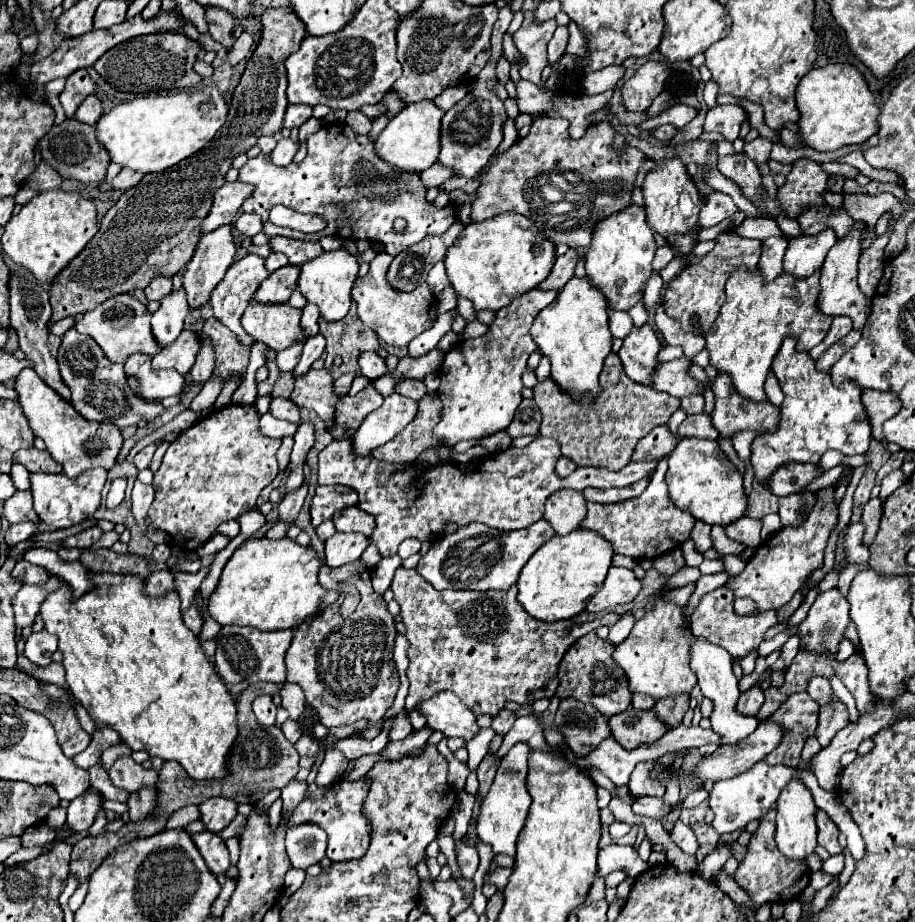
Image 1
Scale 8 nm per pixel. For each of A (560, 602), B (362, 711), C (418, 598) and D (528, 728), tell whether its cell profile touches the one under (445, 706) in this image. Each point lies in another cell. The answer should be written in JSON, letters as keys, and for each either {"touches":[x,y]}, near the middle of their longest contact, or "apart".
{"A":"apart","B":"apart","C":{"touches":[455,695]},"D":"apart"}

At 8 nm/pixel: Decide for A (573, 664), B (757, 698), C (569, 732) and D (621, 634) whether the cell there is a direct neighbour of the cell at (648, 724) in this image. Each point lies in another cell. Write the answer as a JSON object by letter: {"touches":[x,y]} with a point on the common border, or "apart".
{"A":{"touches":[621,712]},"B":"apart","C":{"touches":[610,726]},"D":"apart"}

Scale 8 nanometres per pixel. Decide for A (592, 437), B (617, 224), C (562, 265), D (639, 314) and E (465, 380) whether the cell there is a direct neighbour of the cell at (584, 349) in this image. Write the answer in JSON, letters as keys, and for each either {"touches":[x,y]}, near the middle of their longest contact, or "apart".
{"A":{"touches":[588,396]},"B":{"touches":[599,292]},"C":{"touches":[566,283]},"D":"apart","E":{"touches":[534,319]}}

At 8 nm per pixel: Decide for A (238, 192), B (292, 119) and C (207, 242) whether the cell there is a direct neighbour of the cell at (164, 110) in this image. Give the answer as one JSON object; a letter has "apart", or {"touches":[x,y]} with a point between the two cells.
{"A":"apart","B":"apart","C":"apart"}

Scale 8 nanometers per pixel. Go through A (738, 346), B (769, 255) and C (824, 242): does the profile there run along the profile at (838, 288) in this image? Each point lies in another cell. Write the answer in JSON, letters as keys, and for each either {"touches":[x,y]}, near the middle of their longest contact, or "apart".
{"A":{"touches":[818,297]},"B":"apart","C":{"touches":[827,252]}}

